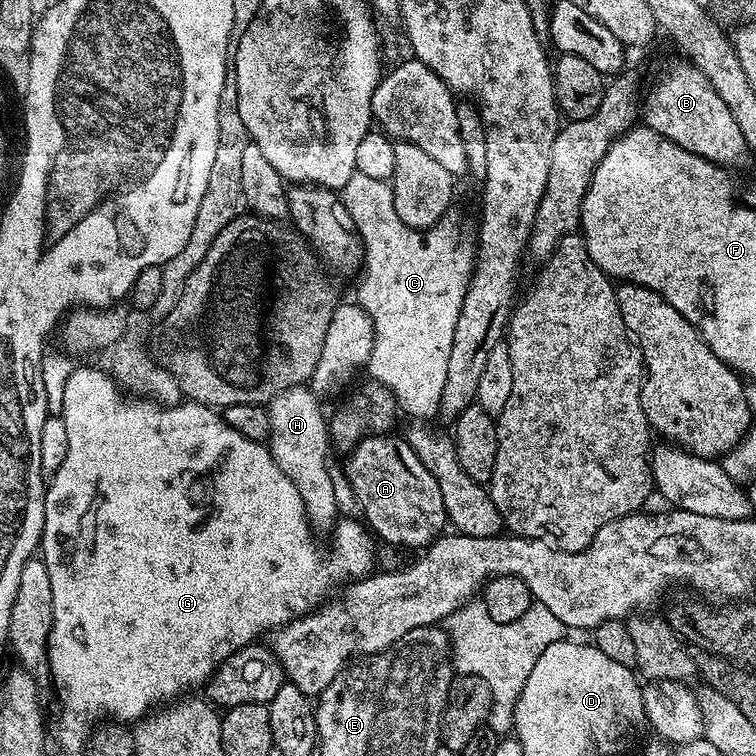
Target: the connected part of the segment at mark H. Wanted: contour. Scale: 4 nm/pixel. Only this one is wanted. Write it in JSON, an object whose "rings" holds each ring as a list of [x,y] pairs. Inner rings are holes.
{"rings":[[[297,386],[282,390],[273,400],[268,401],[270,434],[266,447],[278,470],[290,478],[294,490],[304,503],[304,513],[308,515],[309,525],[313,529],[331,529],[337,523],[336,484],[332,481],[332,472],[328,469],[328,448],[330,433],[326,412],[320,409],[321,397],[308,386]]]}

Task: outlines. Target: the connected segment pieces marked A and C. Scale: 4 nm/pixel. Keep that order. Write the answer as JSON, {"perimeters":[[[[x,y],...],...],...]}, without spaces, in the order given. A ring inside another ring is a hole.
{"perimeters":[[[[396,434],[367,435],[364,439],[356,441],[347,456],[348,465],[345,466],[344,472],[348,475],[348,484],[352,487],[353,494],[356,495],[356,504],[361,512],[359,515],[363,523],[377,537],[380,535],[386,543],[397,544],[400,548],[423,550],[445,531],[444,526],[446,527],[449,521],[446,507],[442,502],[441,491],[438,490],[438,482],[418,460],[417,454],[404,438],[399,435],[396,437]]],[[[355,172],[346,182],[348,203],[342,206],[354,225],[362,245],[362,277],[358,304],[364,308],[373,326],[373,348],[366,372],[378,384],[385,384],[396,397],[401,413],[424,422],[440,411],[442,386],[446,386],[446,366],[450,362],[450,346],[454,346],[454,330],[458,314],[466,298],[468,284],[478,255],[477,249],[464,240],[461,225],[452,228],[442,219],[423,231],[399,220],[395,212],[392,185],[387,180],[369,178]],[[444,232],[448,232],[448,264],[444,264]]]]}

